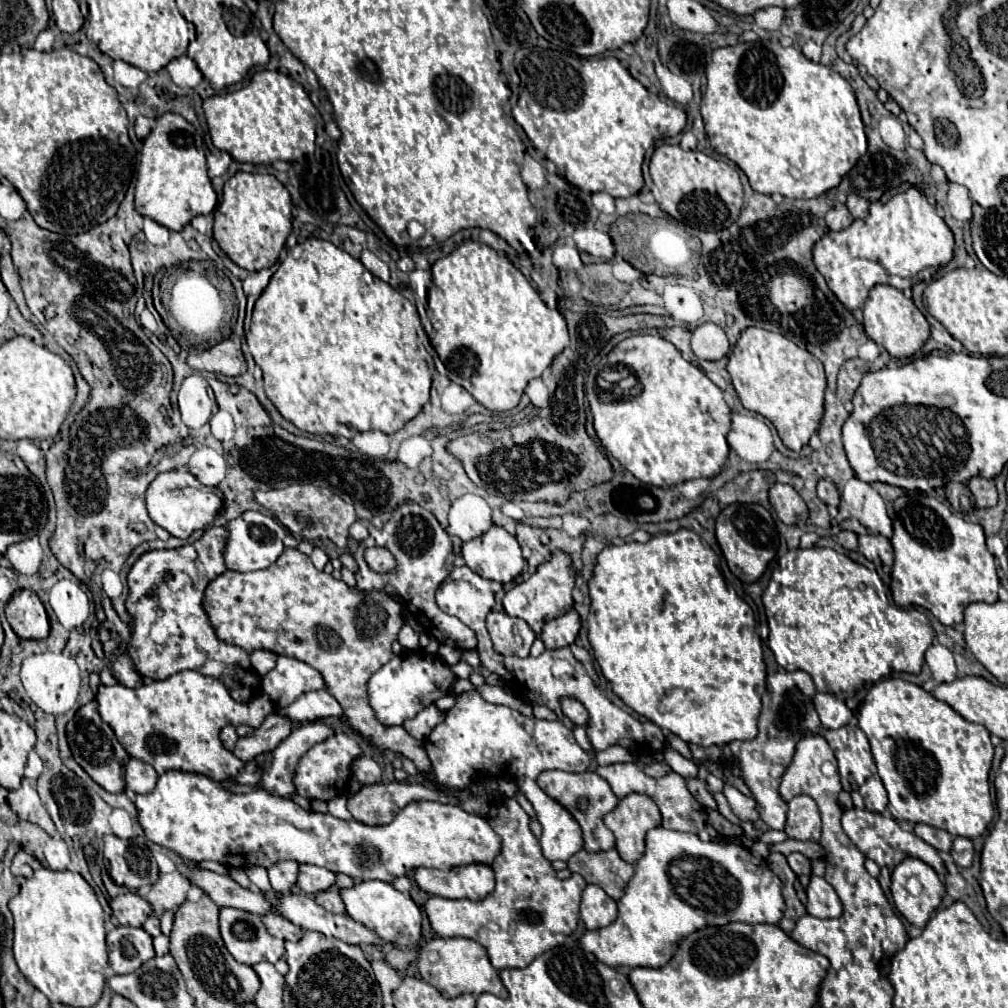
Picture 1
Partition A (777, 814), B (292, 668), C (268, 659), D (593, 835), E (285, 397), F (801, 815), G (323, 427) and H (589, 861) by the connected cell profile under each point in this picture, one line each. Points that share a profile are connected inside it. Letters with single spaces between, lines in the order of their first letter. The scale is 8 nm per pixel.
A
B
C
D
E G
F
H

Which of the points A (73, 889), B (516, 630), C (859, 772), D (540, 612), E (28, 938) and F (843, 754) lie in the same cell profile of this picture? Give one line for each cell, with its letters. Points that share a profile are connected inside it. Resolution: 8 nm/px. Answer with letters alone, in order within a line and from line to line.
A E
B
C F
D

